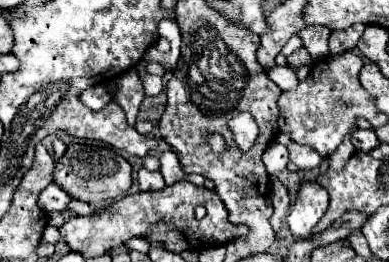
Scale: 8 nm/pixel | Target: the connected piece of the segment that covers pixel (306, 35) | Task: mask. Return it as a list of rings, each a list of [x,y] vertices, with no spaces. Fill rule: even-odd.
[[[311,25],[311,27],[303,27],[301,31],[297,31],[297,35],[301,37],[303,45],[307,47],[307,51],[311,53],[313,59],[327,57],[327,53],[329,53],[329,47],[327,47],[329,33],[331,31],[323,25]]]

